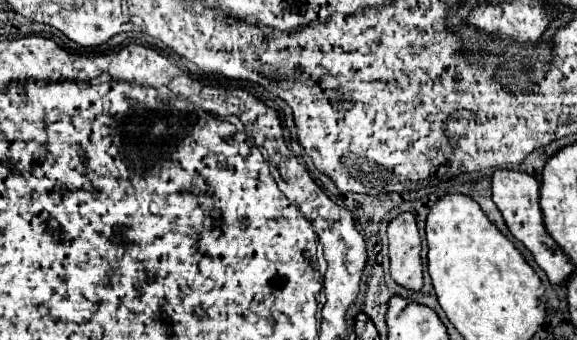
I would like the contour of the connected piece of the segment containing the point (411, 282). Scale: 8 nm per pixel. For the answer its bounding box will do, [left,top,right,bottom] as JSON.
[388,212,422,290]

